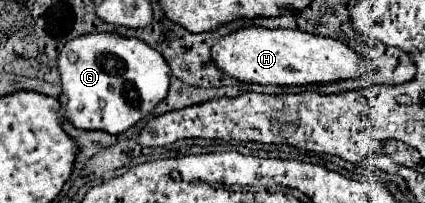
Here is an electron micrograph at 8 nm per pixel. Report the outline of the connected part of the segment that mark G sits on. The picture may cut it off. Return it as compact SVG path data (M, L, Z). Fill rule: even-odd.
M91 33L69 41L59 55L59 71L63 93L69 97L65 113L67 119L79 129L107 131L111 135L121 135L135 123L151 115L155 107L167 97L171 81L171 69L159 51L155 51L141 39L125 39L115 33Z

